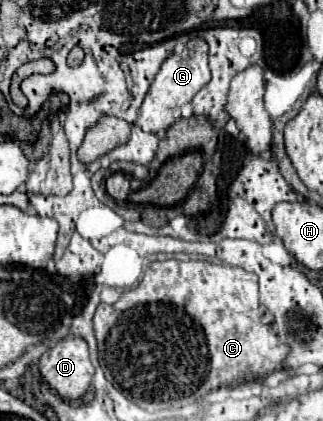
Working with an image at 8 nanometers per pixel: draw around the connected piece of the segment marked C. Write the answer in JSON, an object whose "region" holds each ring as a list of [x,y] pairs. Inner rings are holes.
{"region":[[[154,261],[144,271],[138,287],[120,295],[114,305],[100,303],[94,315],[100,367],[106,379],[128,399],[142,403],[192,403],[206,393],[236,381],[266,379],[282,369],[288,345],[278,341],[270,325],[262,323],[258,301],[258,277],[242,267],[216,265],[212,261]]]}

